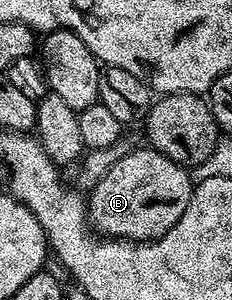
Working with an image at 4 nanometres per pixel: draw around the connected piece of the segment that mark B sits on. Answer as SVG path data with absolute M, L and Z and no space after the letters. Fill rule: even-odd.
M136 147L129 154L125 154L125 158L121 158L121 162L112 166L109 174L105 174L105 178L101 178L101 182L97 182L97 186L90 189L89 199L86 201L87 218L92 229L100 237L132 242L156 240L169 230L173 230L173 226L177 226L181 214L185 214L185 206L189 206L189 198L193 191L192 173L182 164L173 162L173 158L158 152L156 148L142 147Z

